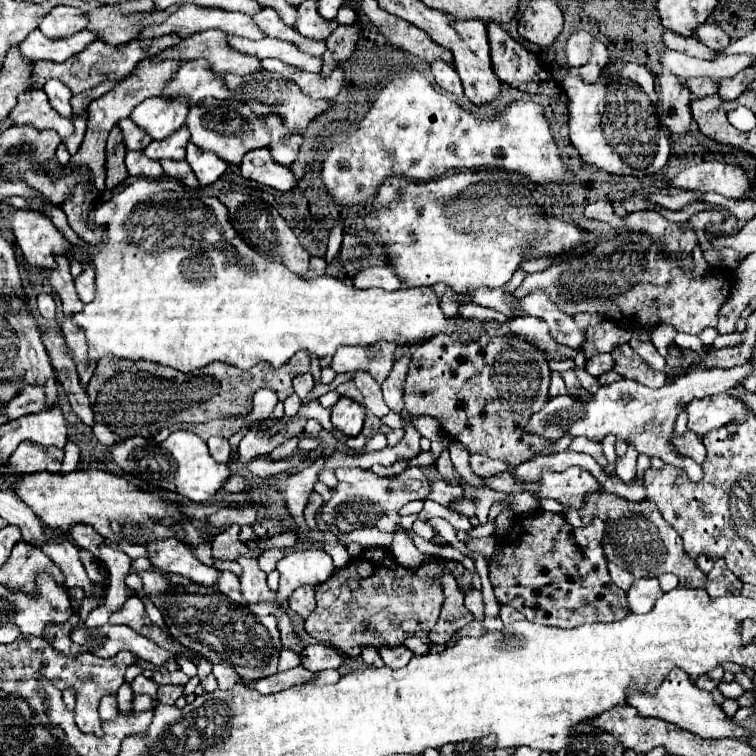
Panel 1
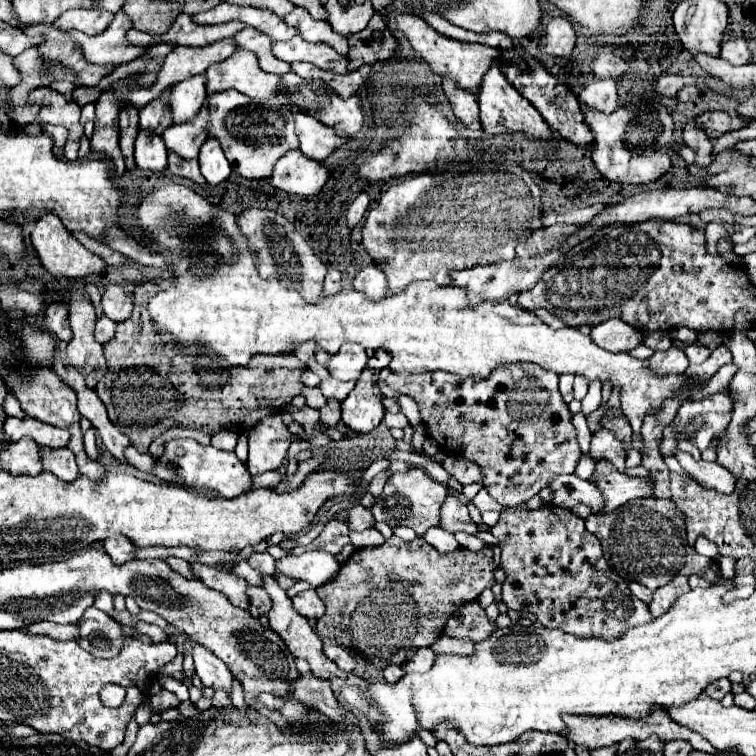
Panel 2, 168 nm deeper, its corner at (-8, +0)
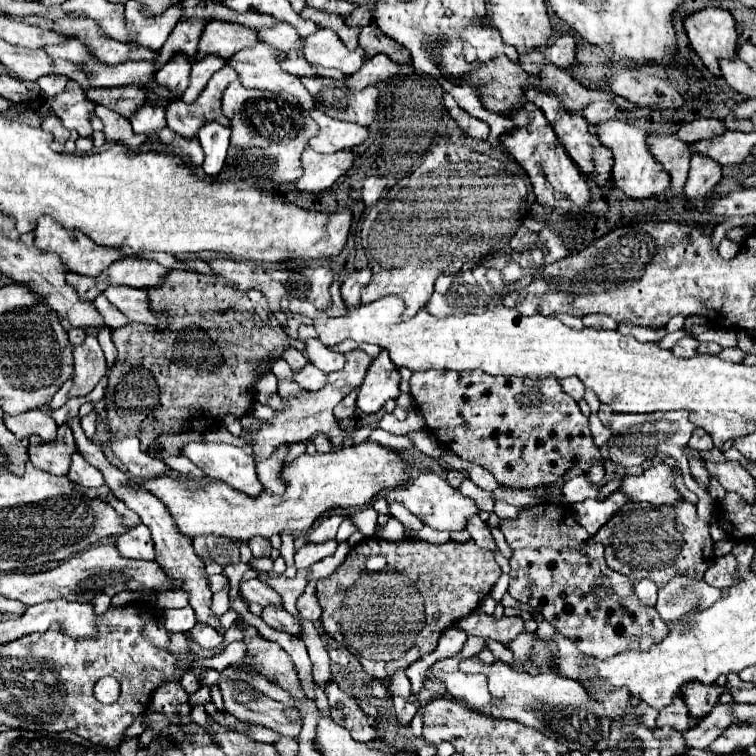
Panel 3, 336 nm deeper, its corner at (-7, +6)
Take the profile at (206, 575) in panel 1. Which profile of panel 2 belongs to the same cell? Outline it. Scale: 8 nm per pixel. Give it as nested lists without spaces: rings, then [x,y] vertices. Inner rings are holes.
[[[191,563],[195,575],[211,589],[227,595],[231,599],[233,605],[241,607],[241,609],[249,609],[249,597],[245,595],[245,587],[247,581],[231,571],[223,571],[223,569],[215,569],[215,567],[207,567],[207,565],[199,565],[199,563]]]

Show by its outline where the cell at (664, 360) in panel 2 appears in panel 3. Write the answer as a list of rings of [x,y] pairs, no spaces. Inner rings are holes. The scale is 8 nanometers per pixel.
[[[684,337],[684,339],[680,339],[680,341],[672,347],[672,353],[674,353],[676,357],[692,357],[692,355],[696,355],[696,347],[698,347],[698,341],[696,341],[696,339]]]

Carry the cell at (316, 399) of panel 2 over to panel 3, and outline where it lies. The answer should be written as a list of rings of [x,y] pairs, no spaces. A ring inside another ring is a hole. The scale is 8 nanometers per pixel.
[[[284,359],[274,361],[272,365],[272,373],[278,377],[278,381],[294,381],[294,373],[290,369],[290,365]]]

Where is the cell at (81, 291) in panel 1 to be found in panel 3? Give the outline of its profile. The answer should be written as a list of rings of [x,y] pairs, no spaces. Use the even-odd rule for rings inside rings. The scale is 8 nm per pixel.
[[[116,285],[116,287],[108,287],[104,291],[104,295],[130,321],[148,323],[148,325],[154,325],[158,329],[166,329],[168,327],[168,319],[166,317],[152,315],[150,305],[148,305],[148,297],[146,297],[146,289],[134,289],[134,287]]]

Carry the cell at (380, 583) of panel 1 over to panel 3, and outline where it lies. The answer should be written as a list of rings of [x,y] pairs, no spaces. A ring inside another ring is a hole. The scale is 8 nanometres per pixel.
[[[368,537],[350,549],[346,561],[330,577],[318,581],[316,595],[322,607],[320,621],[330,637],[358,657],[364,671],[376,679],[384,679],[396,669],[406,669],[424,653],[434,651],[440,633],[452,627],[460,617],[468,615],[470,609],[476,609],[500,575],[502,571],[490,549],[478,547],[472,539],[466,543],[448,541],[436,547],[416,539],[390,543],[378,537]]]

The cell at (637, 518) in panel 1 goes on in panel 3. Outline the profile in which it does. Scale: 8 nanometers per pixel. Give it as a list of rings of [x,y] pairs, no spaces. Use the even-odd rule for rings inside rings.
[[[632,501],[614,513],[610,521],[598,529],[594,539],[604,545],[606,563],[618,573],[624,573],[632,583],[650,579],[660,587],[676,573],[688,573],[690,577],[702,579],[714,559],[714,541],[708,525],[696,517],[696,507],[686,501],[678,501],[674,505]]]

